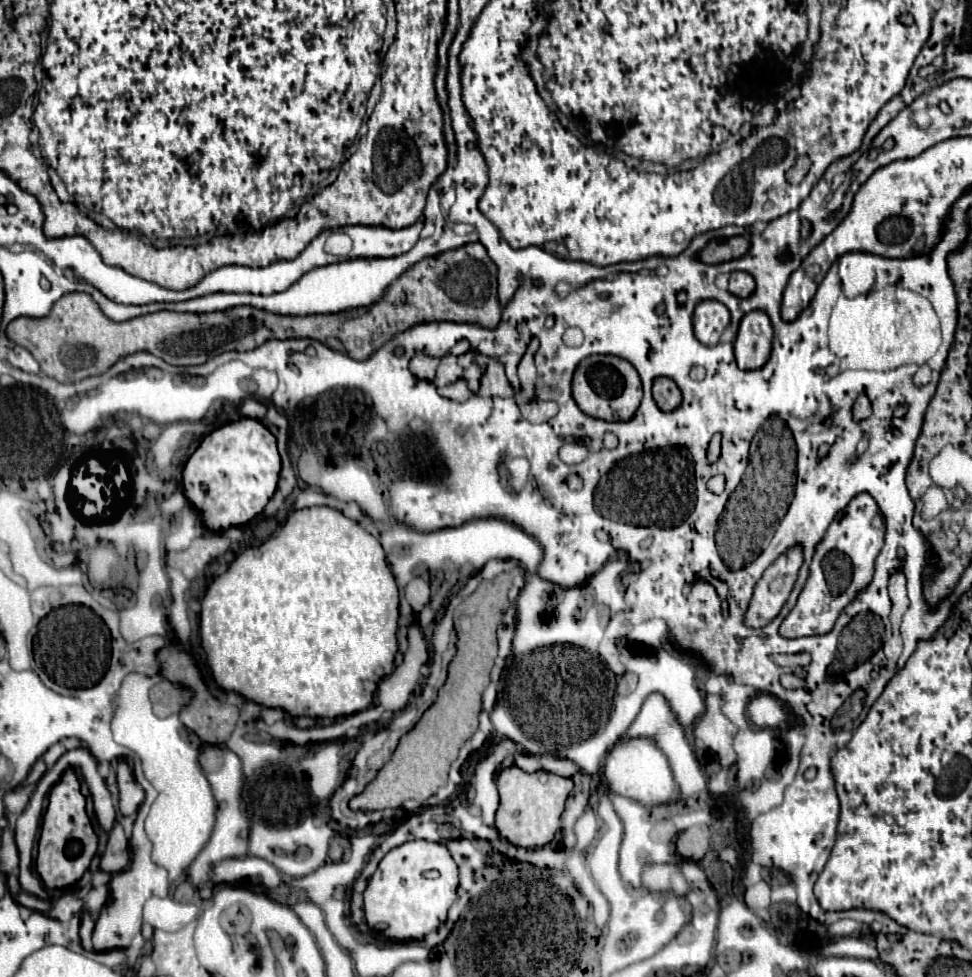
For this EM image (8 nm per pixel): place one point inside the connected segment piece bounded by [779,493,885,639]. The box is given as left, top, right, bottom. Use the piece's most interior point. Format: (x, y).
(852, 543)

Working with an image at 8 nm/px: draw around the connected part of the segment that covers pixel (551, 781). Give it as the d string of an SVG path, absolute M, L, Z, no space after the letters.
M507 767L497 777L497 789L501 801L495 813L495 825L501 837L505 837L511 845L523 849L549 845L559 827L563 805L573 789L573 781L547 771L525 773L519 767Z

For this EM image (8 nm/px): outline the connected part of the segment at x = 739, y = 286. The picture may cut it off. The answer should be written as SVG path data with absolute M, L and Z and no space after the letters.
M735 271L729 277L729 293L733 293L735 297L749 297L755 291L755 279L745 273L745 271Z

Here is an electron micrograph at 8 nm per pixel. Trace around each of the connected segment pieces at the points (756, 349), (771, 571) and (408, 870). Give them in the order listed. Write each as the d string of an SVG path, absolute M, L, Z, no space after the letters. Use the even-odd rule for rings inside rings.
M751 311L741 319L739 335L735 341L737 365L745 371L759 369L771 355L773 327L765 311Z
M789 547L783 555L779 555L763 573L759 583L755 585L753 599L749 603L745 625L749 627L765 627L777 613L797 581L799 567L803 563L801 547Z
M407 841L395 849L391 849L379 863L377 871L373 877L367 881L367 889L363 893L363 911L365 911L365 921L367 927L375 933L385 935L391 941L411 941L411 939L421 939L427 933L435 931L443 921L447 920L449 909L455 904L457 912L461 908L460 918L468 906L471 898L469 894L462 892L459 887L459 869L449 855L449 851L439 845L439 843L429 843L429 841ZM437 869L441 875L437 879L423 879L421 873Z

